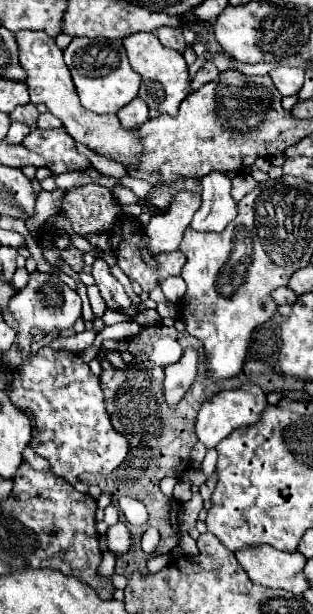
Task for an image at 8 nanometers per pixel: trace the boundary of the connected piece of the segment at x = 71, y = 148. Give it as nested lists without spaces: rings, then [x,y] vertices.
[[[33,129],[23,145],[33,151],[39,153],[41,157],[45,157],[47,167],[59,175],[65,171],[73,171],[73,169],[87,169],[91,167],[91,163],[81,157],[75,149],[75,141],[73,137],[69,137],[69,133],[65,133],[65,129]]]

